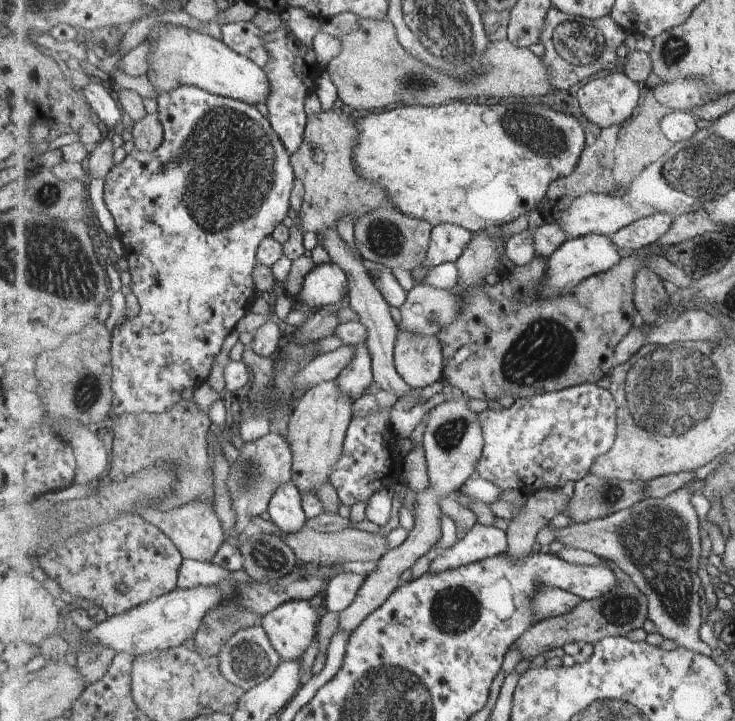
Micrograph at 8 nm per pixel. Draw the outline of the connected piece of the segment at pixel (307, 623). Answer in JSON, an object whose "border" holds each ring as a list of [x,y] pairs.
{"border":[[[306,600],[286,602],[263,616],[262,625],[270,636],[275,650],[283,661],[300,660],[311,642],[318,636],[318,626],[323,609],[315,609]]]}

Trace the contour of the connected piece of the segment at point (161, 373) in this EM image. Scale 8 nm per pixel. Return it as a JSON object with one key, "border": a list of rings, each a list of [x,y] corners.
{"border":[[[180,86],[175,90],[172,90],[169,93],[163,93],[158,97],[159,110],[160,110],[160,118],[161,122],[164,126],[164,140],[163,144],[157,148],[157,150],[153,152],[143,152],[143,151],[131,151],[130,154],[127,154],[125,160],[121,162],[121,164],[117,164],[115,168],[111,170],[111,173],[105,178],[104,182],[104,194],[103,199],[110,211],[110,214],[114,218],[114,222],[116,225],[117,235],[123,241],[125,245],[125,252],[127,252],[125,258],[128,261],[128,272],[131,274],[131,284],[129,287],[131,288],[134,296],[138,299],[138,303],[140,305],[140,309],[138,315],[135,318],[129,319],[125,321],[122,326],[117,326],[115,330],[112,332],[112,335],[115,336],[113,338],[113,348],[112,348],[112,363],[113,368],[115,368],[115,376],[112,383],[113,387],[113,408],[111,408],[111,415],[115,415],[115,419],[119,418],[119,416],[123,416],[123,414],[139,414],[139,412],[148,412],[149,414],[163,414],[163,412],[169,412],[169,410],[173,410],[175,408],[175,404],[177,404],[181,400],[181,396],[183,396],[183,390],[187,390],[187,388],[197,388],[203,382],[208,382],[208,378],[211,374],[212,368],[215,364],[216,358],[221,354],[223,350],[223,344],[225,344],[225,340],[227,340],[227,336],[235,330],[235,326],[237,326],[237,322],[247,314],[247,310],[250,310],[251,304],[253,304],[253,300],[259,295],[257,288],[255,288],[255,278],[253,278],[253,272],[255,272],[255,266],[257,266],[258,258],[257,253],[259,250],[259,246],[261,246],[261,242],[265,240],[267,237],[271,237],[273,232],[275,232],[275,228],[287,218],[288,215],[291,215],[291,204],[289,204],[289,198],[291,198],[291,192],[293,192],[293,186],[295,186],[295,178],[296,174],[294,173],[293,165],[291,164],[291,154],[287,150],[285,144],[283,144],[282,139],[280,138],[278,132],[275,132],[271,121],[268,118],[265,118],[254,105],[239,101],[237,99],[231,97],[219,96],[216,94],[211,94],[202,88],[196,86]]]}

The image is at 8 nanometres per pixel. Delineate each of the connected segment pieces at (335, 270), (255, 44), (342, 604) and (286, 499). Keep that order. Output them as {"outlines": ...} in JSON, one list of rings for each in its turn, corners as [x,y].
{"outlines":[[[[330,261],[316,265],[303,282],[301,294],[295,298],[304,308],[321,308],[327,304],[339,304],[349,295],[347,271]]],[[[237,21],[221,26],[221,40],[237,54],[253,60],[261,68],[265,68],[272,58],[265,48],[265,34],[266,32],[251,21]]],[[[343,572],[335,575],[323,593],[323,609],[335,613],[347,610],[353,604],[367,577],[367,574],[361,574],[361,572]]],[[[293,482],[281,484],[276,488],[269,502],[268,512],[271,522],[289,534],[299,532],[307,524],[307,516],[301,504],[301,494]]]]}

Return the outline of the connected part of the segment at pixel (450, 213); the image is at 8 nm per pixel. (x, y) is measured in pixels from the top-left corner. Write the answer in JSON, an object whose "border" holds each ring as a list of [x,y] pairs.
{"border":[[[522,99],[521,102],[509,103],[507,106],[503,104],[470,104],[462,100],[455,100],[447,105],[403,105],[386,112],[355,114],[355,126],[359,130],[357,146],[353,148],[355,170],[365,180],[383,186],[389,194],[389,203],[397,210],[411,218],[427,220],[434,227],[449,223],[462,226],[475,233],[509,224],[509,222],[521,218],[523,214],[529,214],[531,210],[541,207],[551,183],[561,176],[569,176],[577,168],[579,158],[582,156],[583,150],[587,148],[587,132],[583,132],[583,120],[579,120],[579,116],[571,116],[571,112],[559,112],[559,108],[550,108],[547,104],[527,104],[528,102],[528,99]]]}

